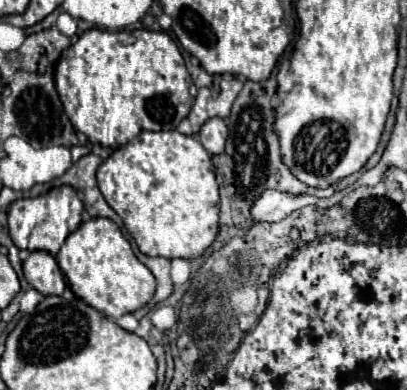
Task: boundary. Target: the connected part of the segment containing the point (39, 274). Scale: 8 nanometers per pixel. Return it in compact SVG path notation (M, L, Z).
M32 251L30 257L22 263L26 281L44 297L62 295L66 289L64 273L60 271L56 259L46 251Z

